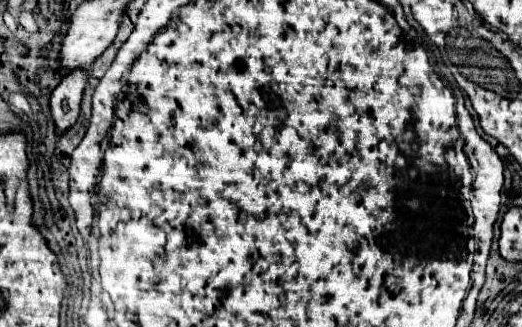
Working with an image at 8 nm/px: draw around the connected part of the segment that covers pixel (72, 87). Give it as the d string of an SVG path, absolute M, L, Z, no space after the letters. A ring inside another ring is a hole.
M85 71L69 73L67 77L63 77L63 81L57 85L57 89L51 93L49 107L51 107L57 135L63 135L77 121L85 83L87 83Z

